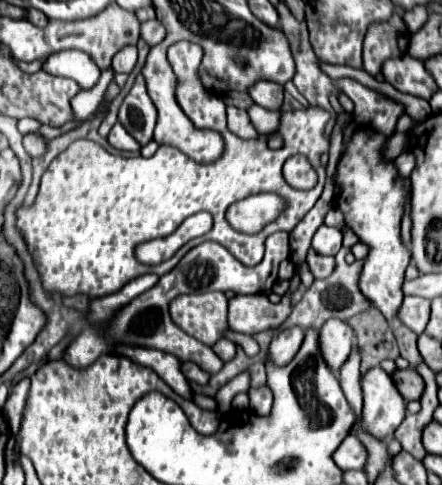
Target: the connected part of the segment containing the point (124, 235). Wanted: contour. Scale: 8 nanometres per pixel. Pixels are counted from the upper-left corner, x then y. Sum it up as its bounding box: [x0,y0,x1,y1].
[16,42,330,298]

